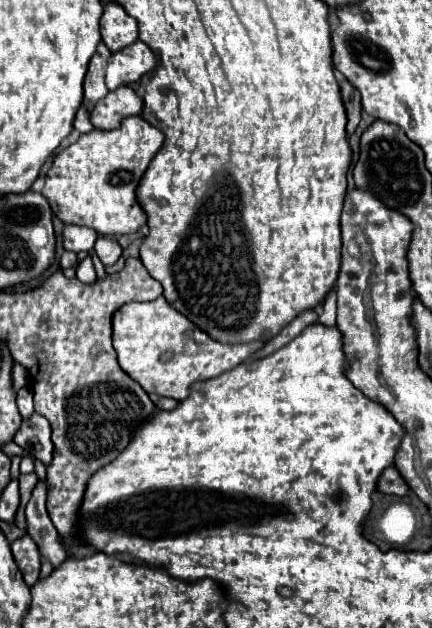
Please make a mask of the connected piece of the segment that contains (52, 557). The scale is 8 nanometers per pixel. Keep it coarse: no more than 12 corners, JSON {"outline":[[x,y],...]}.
{"outline":[[46,480],[26,506],[28,534],[52,566],[68,554],[46,512]]}

